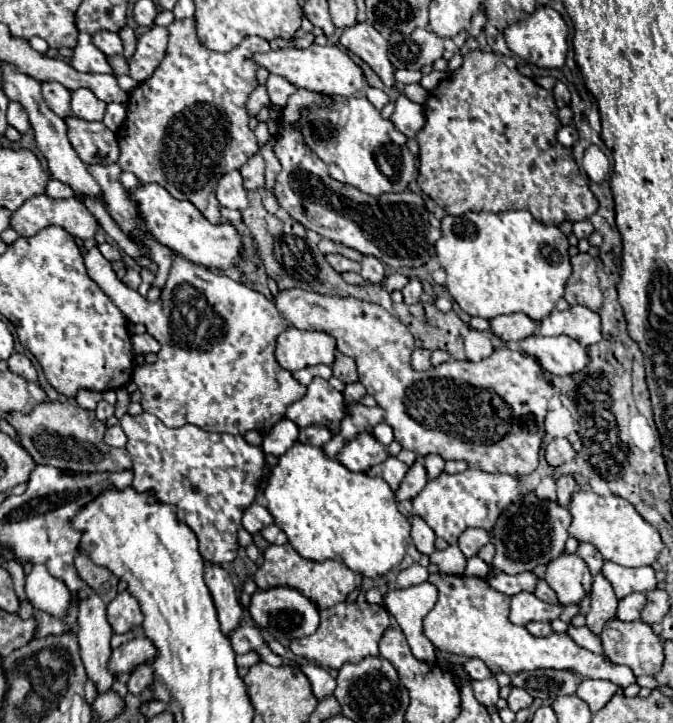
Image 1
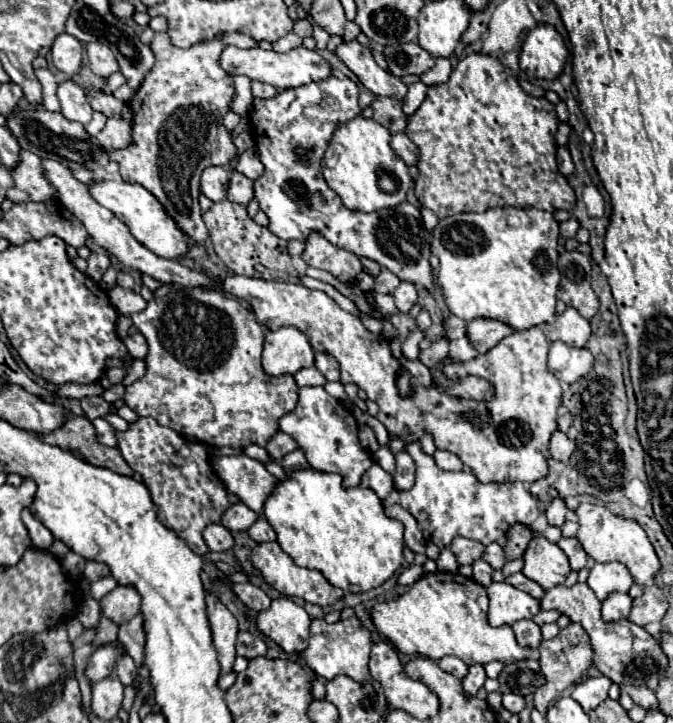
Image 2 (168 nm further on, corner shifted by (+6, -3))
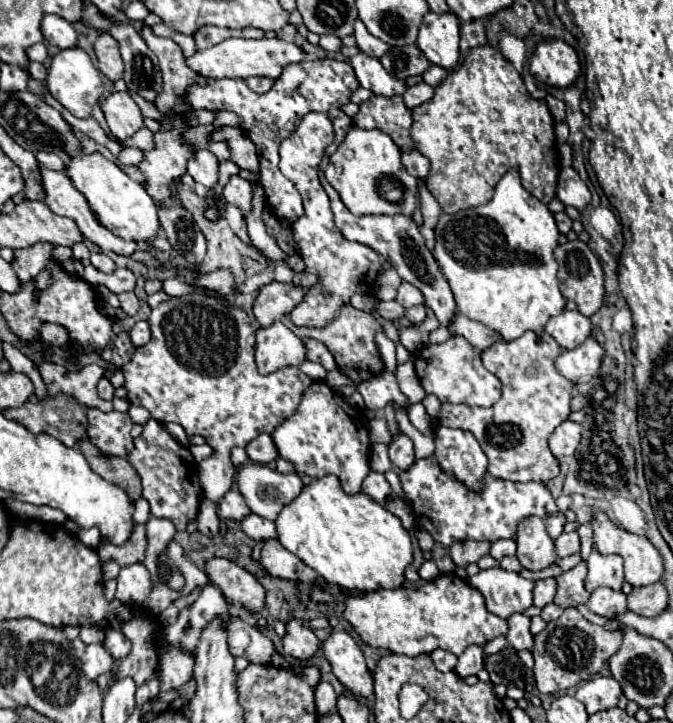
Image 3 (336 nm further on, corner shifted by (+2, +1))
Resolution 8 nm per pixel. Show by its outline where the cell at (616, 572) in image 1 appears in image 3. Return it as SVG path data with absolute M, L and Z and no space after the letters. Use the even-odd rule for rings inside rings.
M596 548L588 558L588 576L584 586L588 592L594 592L600 586L620 590L624 584L624 560L616 554L602 556Z

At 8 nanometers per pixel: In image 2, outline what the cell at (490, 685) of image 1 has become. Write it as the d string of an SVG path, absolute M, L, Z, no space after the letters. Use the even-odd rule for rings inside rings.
M472 664L468 668L468 674L466 674L466 680L462 680L462 686L468 694L476 694L482 686L484 686L484 680L486 680L486 672L480 664Z

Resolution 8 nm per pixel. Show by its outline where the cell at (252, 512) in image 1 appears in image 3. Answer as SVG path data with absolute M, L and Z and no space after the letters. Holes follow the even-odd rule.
M232 488L232 490L222 498L222 502L218 504L218 516L220 516L222 520L238 520L238 522L240 522L240 520L246 518L250 512L252 512L252 510L248 508L244 496L242 496L236 488Z

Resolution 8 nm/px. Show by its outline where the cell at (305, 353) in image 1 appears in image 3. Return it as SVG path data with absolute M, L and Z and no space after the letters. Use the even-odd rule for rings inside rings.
M284 324L256 330L256 364L262 374L270 374L286 366L300 366L304 360L304 342Z

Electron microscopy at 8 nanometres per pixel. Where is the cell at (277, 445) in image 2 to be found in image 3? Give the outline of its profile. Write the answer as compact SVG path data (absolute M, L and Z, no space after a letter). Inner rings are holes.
M262 434L262 436L258 436L258 440L252 440L246 446L246 450L248 450L250 460L260 462L260 464L270 464L278 458L278 448L270 434Z

